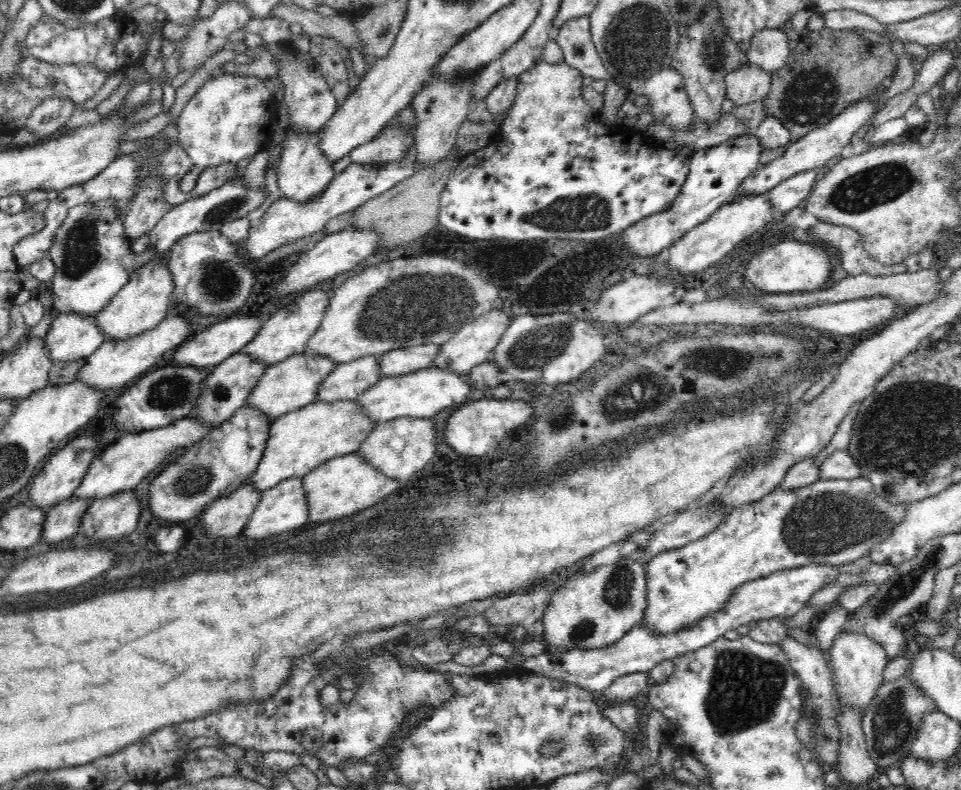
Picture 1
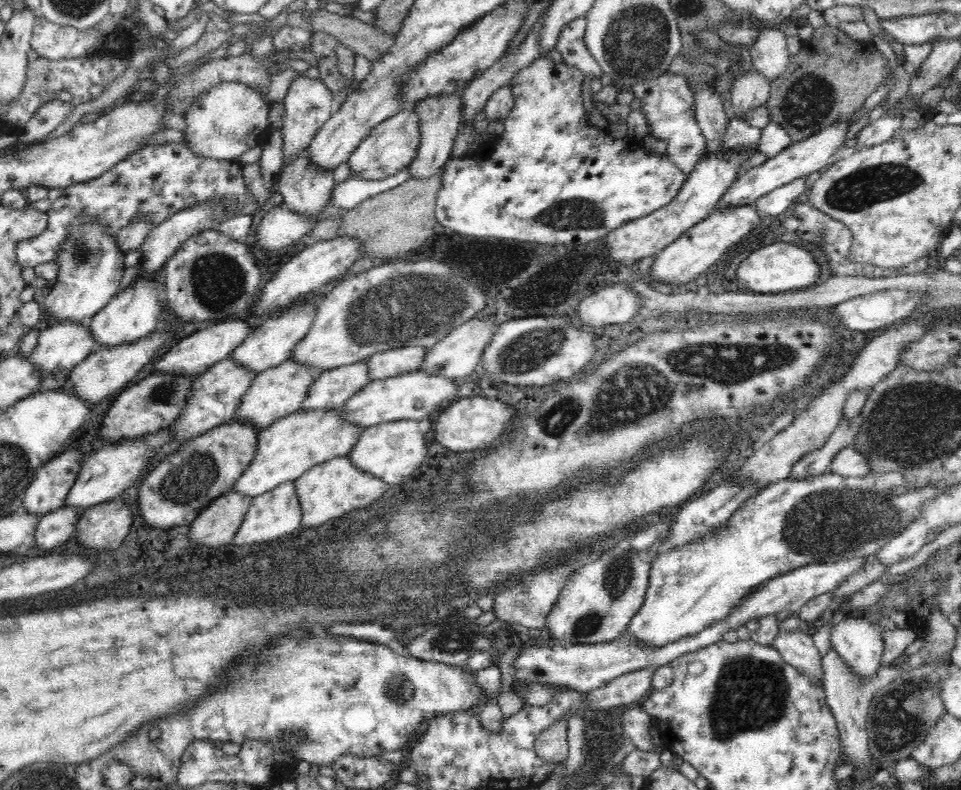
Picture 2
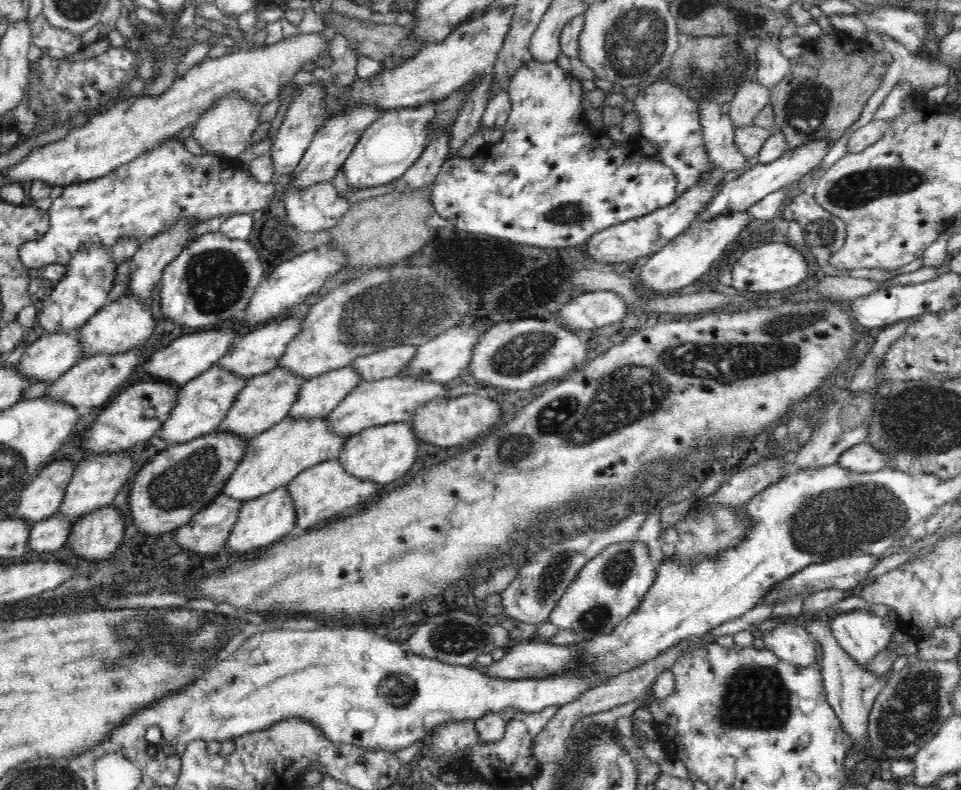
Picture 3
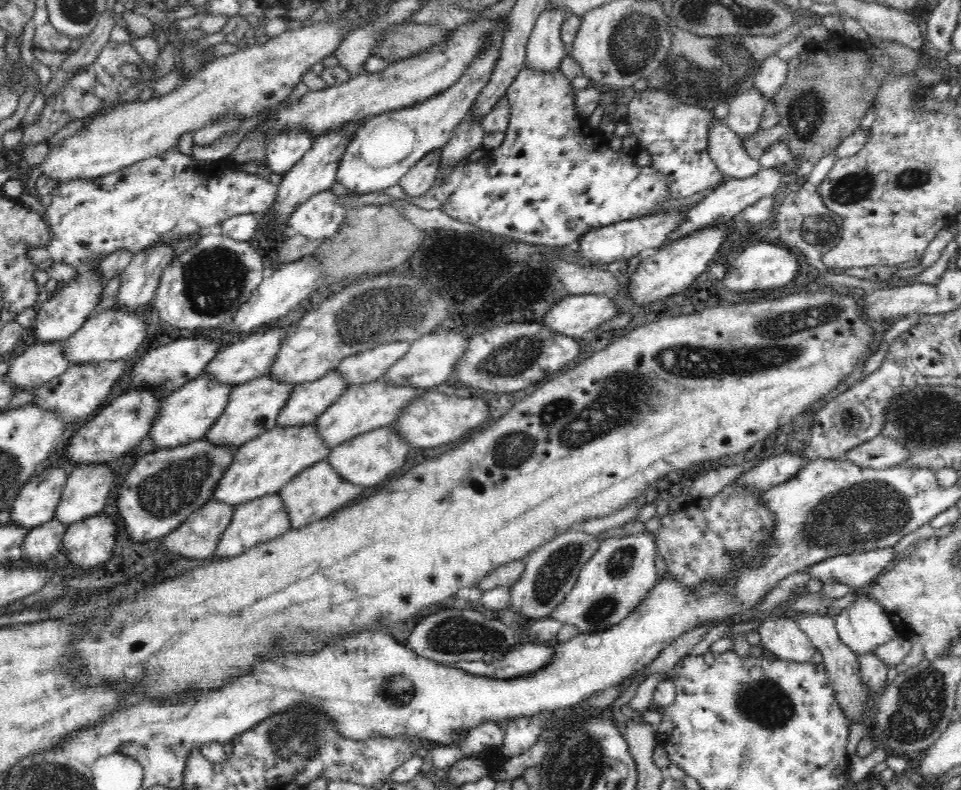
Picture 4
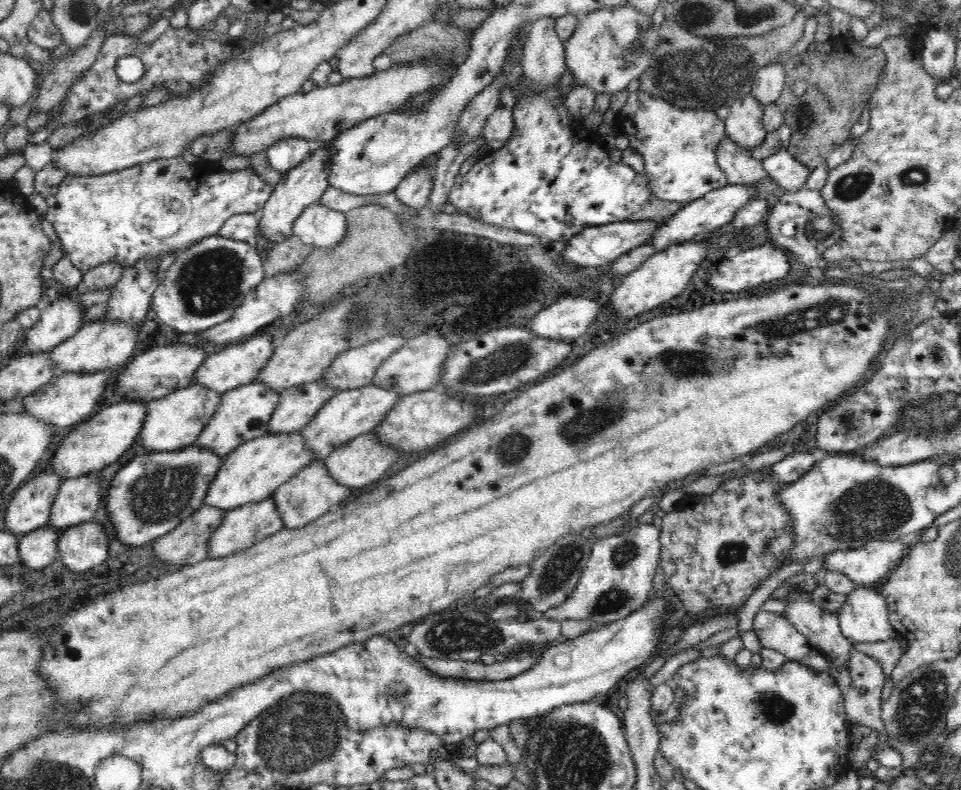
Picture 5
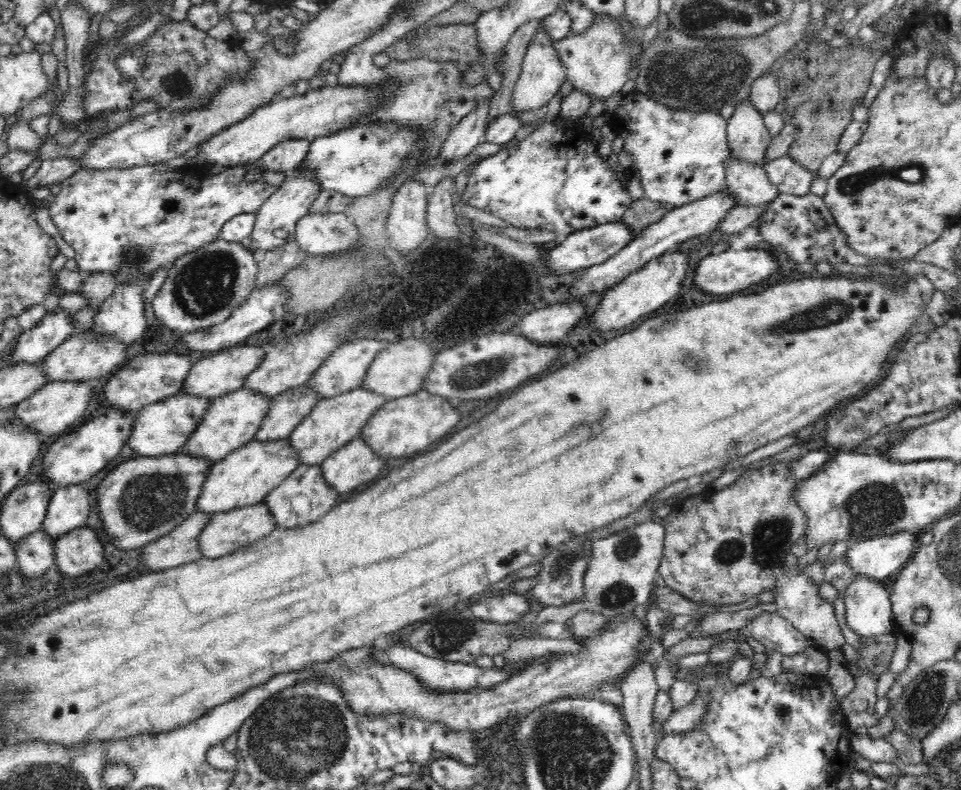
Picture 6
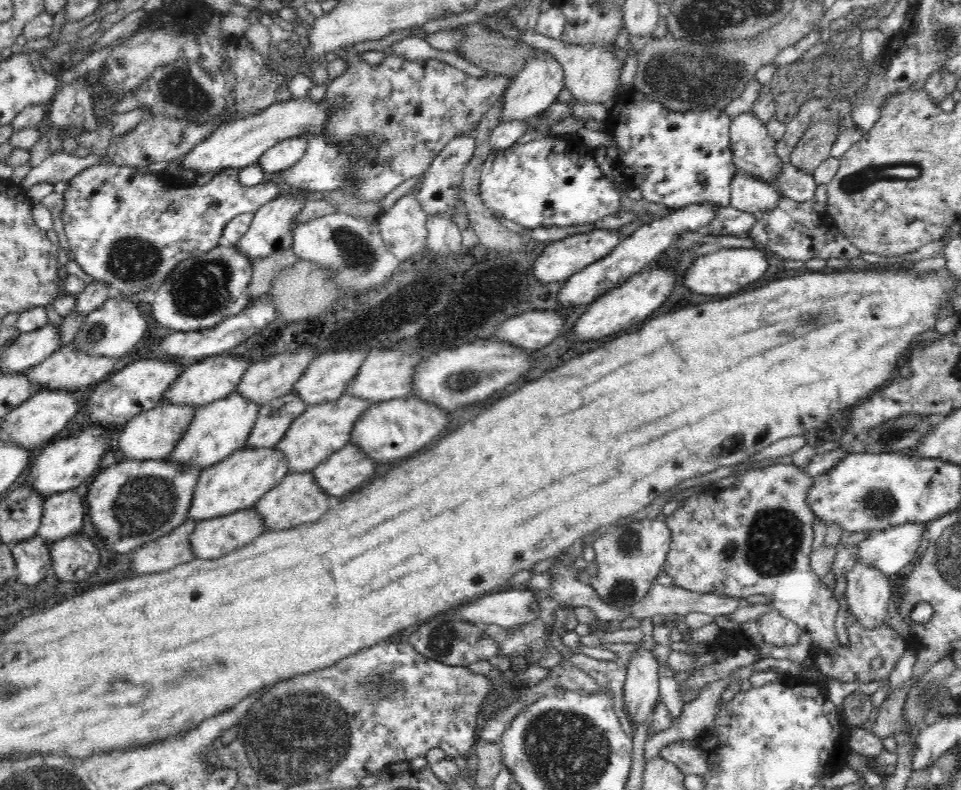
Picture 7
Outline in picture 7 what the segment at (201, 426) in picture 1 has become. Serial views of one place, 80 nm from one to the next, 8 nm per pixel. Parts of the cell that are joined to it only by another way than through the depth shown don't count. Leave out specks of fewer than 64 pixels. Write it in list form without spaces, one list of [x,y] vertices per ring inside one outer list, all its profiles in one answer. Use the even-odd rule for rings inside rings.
[[[76,489],[46,497],[42,507],[44,512],[37,535],[49,544],[77,533],[84,526],[87,510]]]

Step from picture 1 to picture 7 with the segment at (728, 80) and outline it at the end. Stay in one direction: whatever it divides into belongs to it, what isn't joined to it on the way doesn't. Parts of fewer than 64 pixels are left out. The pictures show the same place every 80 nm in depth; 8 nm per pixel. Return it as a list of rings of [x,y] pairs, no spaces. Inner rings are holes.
[[[752,111],[744,112],[736,116],[730,126],[730,149],[732,150],[733,162],[738,169],[742,169],[748,175],[756,175],[756,177],[774,185],[776,191],[782,196],[781,190],[775,184],[777,176],[780,174],[784,160],[776,155],[776,143],[767,131],[767,127],[761,122]]]

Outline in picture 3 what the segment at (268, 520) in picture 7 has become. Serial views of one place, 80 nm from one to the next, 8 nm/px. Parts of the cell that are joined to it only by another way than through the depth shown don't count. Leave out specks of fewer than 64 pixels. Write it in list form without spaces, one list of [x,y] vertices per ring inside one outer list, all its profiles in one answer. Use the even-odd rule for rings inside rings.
[[[338,459],[324,460],[316,466],[303,470],[290,484],[288,494],[292,495],[292,503],[296,507],[296,531],[324,524],[331,517],[344,512],[346,507],[356,506],[376,496],[380,486],[372,481],[357,479],[348,473]]]

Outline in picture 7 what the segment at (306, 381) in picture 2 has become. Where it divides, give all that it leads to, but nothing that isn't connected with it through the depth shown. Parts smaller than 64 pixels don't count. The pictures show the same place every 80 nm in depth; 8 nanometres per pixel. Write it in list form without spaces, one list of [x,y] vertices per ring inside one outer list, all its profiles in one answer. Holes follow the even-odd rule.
[[[232,391],[227,397],[215,400],[212,404],[198,407],[194,420],[190,422],[182,440],[170,452],[168,461],[176,461],[176,463],[188,465],[188,467],[198,467],[198,469],[204,470],[228,458],[233,452],[245,446],[246,440],[256,424],[260,407],[260,405],[244,399],[244,396],[240,395],[238,391]]]

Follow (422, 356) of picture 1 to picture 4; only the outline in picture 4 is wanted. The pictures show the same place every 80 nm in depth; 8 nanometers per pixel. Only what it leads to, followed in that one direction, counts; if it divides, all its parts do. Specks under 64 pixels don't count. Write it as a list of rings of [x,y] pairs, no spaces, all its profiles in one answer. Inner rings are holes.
[[[406,340],[380,344],[372,350],[356,352],[344,358],[336,370],[341,373],[348,386],[371,383],[384,377],[390,366],[396,364],[408,350],[410,350],[410,343]]]

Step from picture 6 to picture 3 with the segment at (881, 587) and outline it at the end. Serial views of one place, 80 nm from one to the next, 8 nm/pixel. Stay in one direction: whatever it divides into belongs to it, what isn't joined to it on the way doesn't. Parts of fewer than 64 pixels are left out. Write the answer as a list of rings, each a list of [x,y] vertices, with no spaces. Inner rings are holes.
[[[864,610],[838,614],[830,629],[838,645],[864,669],[874,656],[887,649],[892,636],[898,633],[890,621]]]

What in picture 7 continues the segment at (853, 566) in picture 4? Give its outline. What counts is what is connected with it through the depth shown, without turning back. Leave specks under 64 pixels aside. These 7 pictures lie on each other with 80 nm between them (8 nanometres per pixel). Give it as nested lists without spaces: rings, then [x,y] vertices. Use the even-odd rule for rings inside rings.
[[[906,522],[872,532],[857,544],[857,562],[874,566],[884,575],[899,578],[917,561],[920,541],[926,536],[926,522]]]

